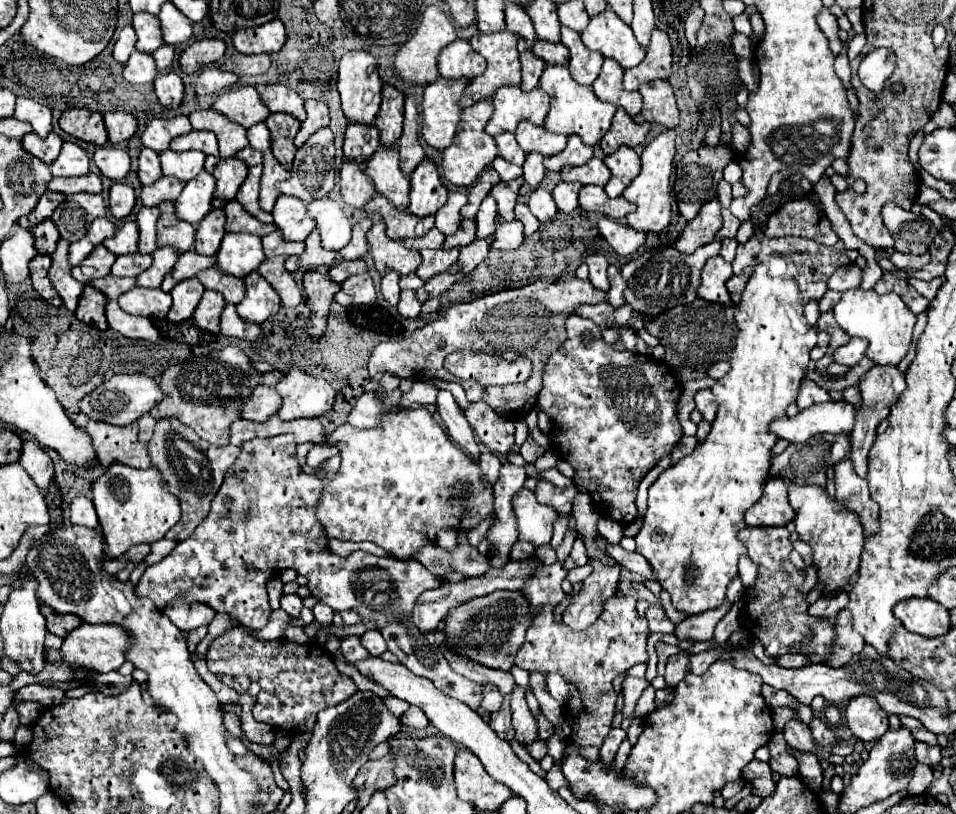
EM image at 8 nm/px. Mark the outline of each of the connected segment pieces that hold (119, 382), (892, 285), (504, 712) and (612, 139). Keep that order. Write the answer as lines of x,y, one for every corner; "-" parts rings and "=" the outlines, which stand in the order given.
135,373
135,375
115,375
109,381
105,381
103,385
99,385
97,389
93,389
91,393
87,393
79,401
79,411
93,421
103,421
103,423
123,427
123,425
135,423
143,413
151,411
161,401
161,397
163,397
163,393
151,377
145,377
145,375
139,375
139,373
=
885,273
885,275
875,283
873,289
875,289
877,293
893,291
893,293
897,293
897,295
909,305
909,309
911,309
915,315
923,313
923,297
907,283
907,279
901,279
901,277
897,277
897,275
=
505,695
505,703
497,713
491,713
491,729
507,743
511,743
515,739
515,729
511,727
511,711
509,711
509,699
511,695
=
617,109
615,117
613,117
613,125
611,129
607,131
607,135
601,139
601,149
605,155
611,155
615,153
621,145
627,145
627,147
637,147
645,141
647,133
649,133
651,125
649,123
637,123
625,113
625,109

